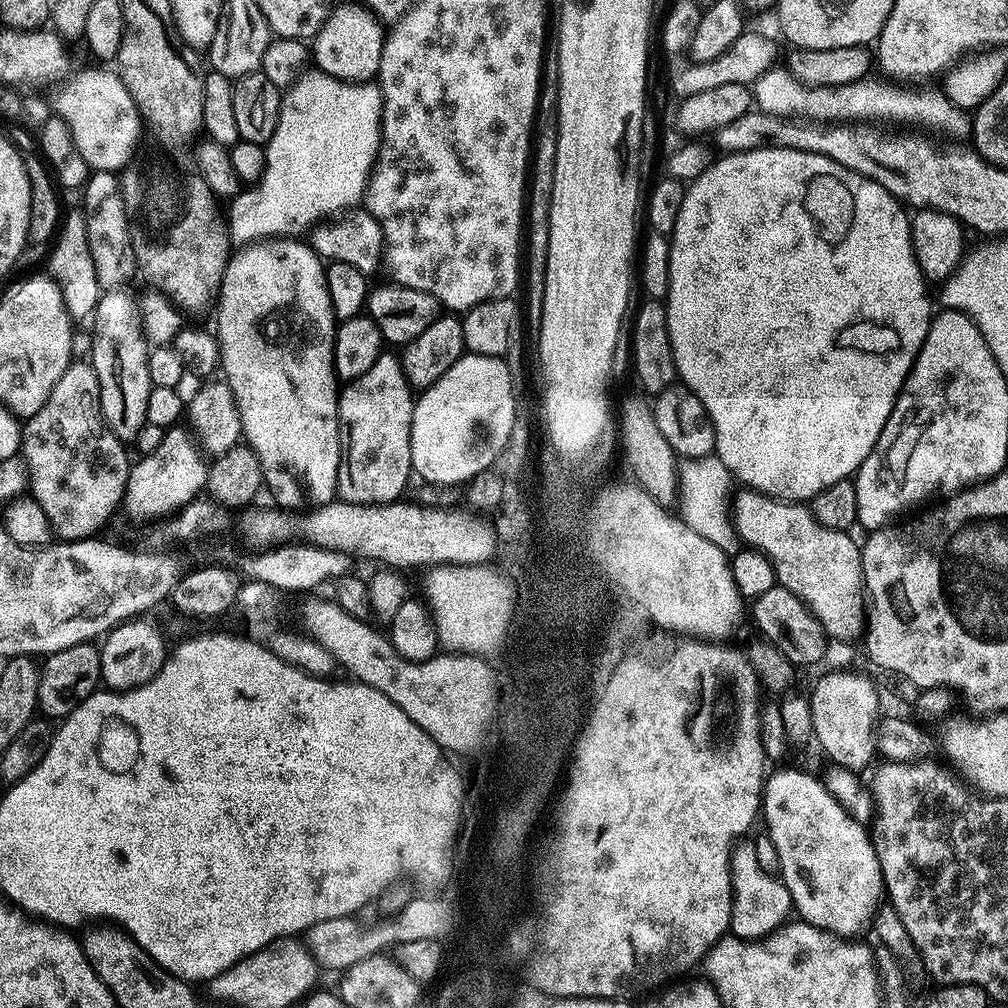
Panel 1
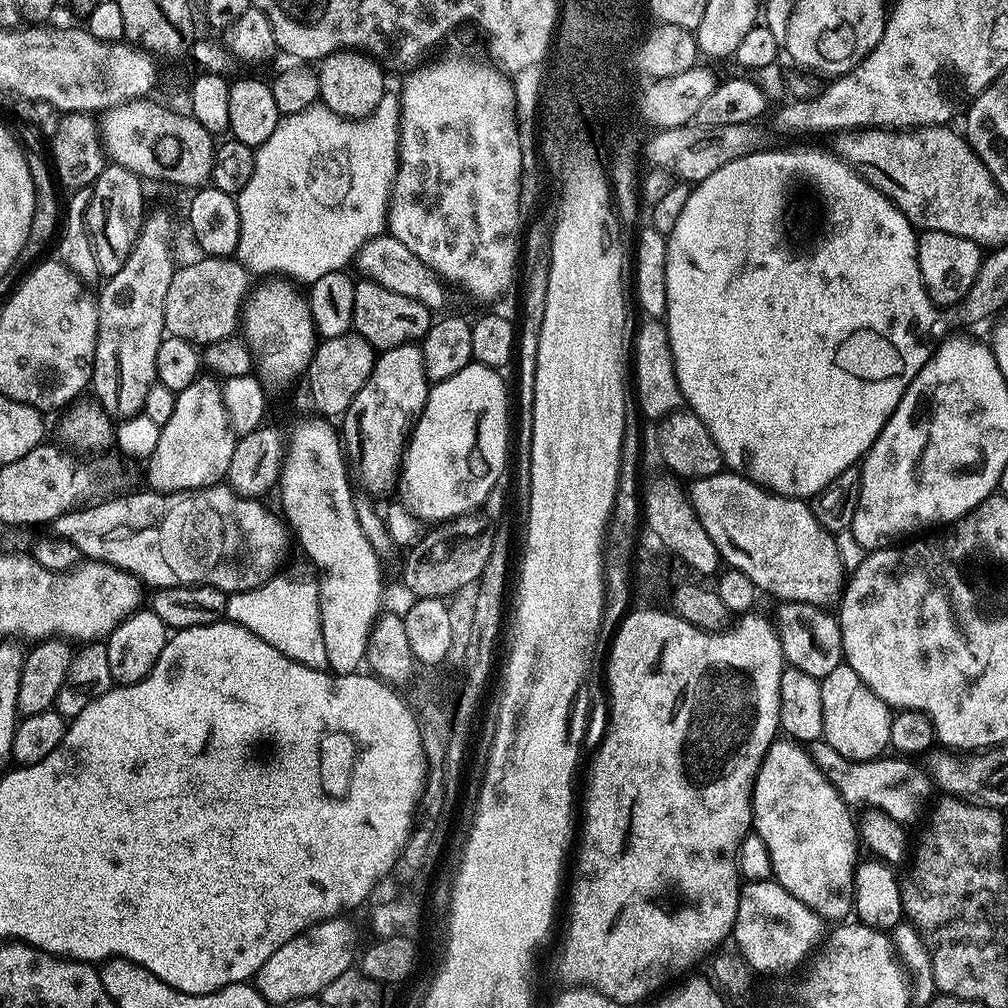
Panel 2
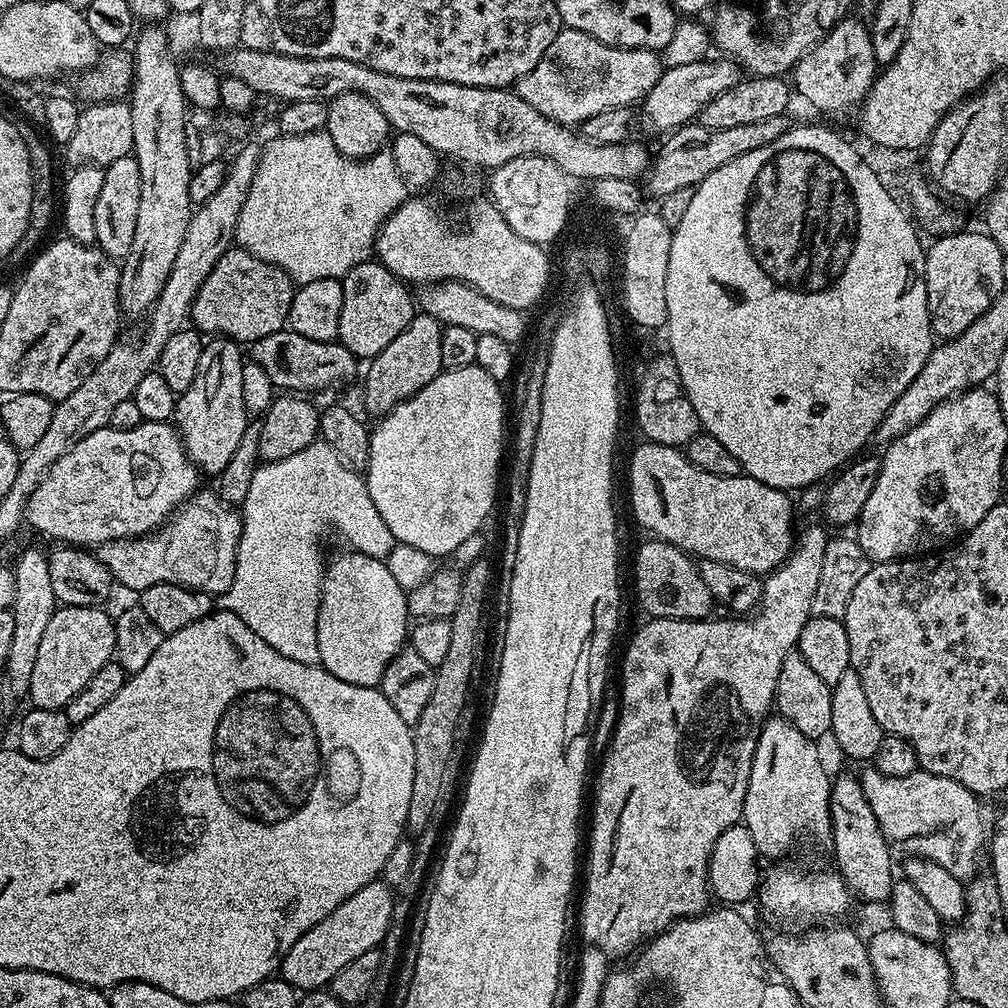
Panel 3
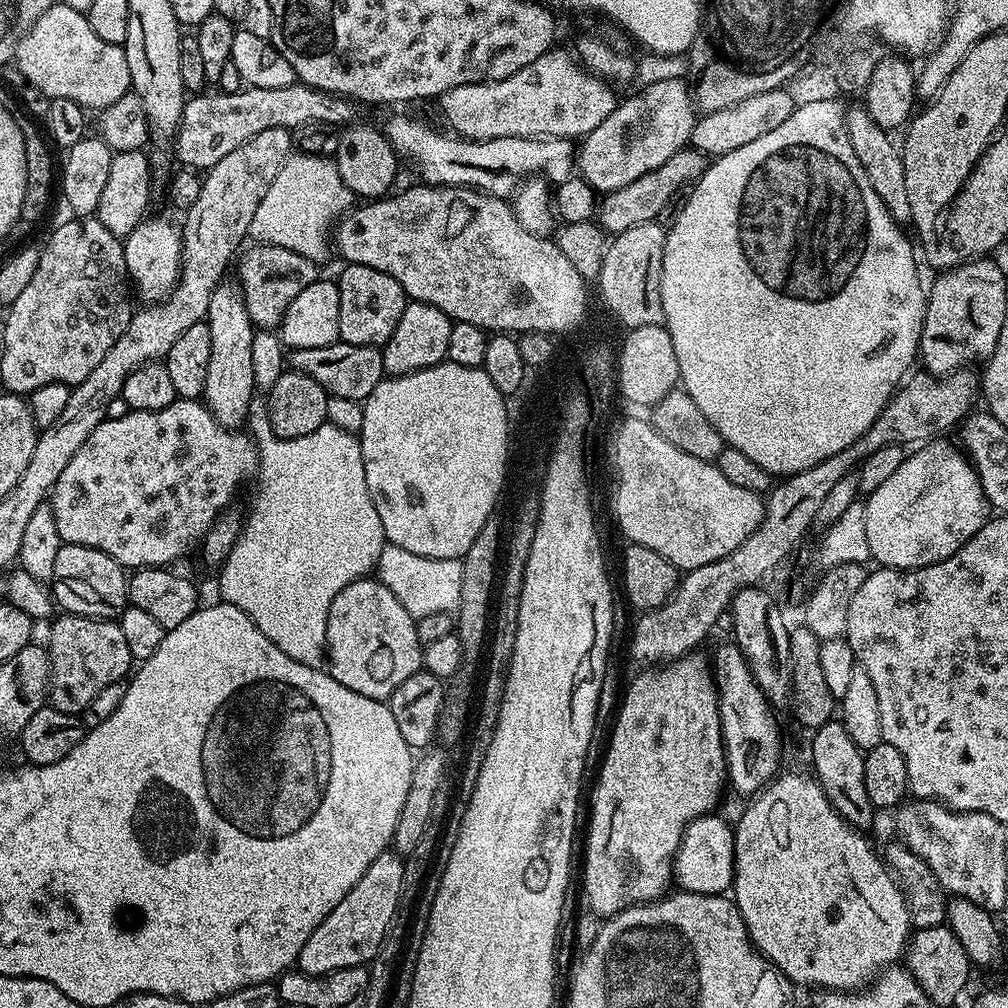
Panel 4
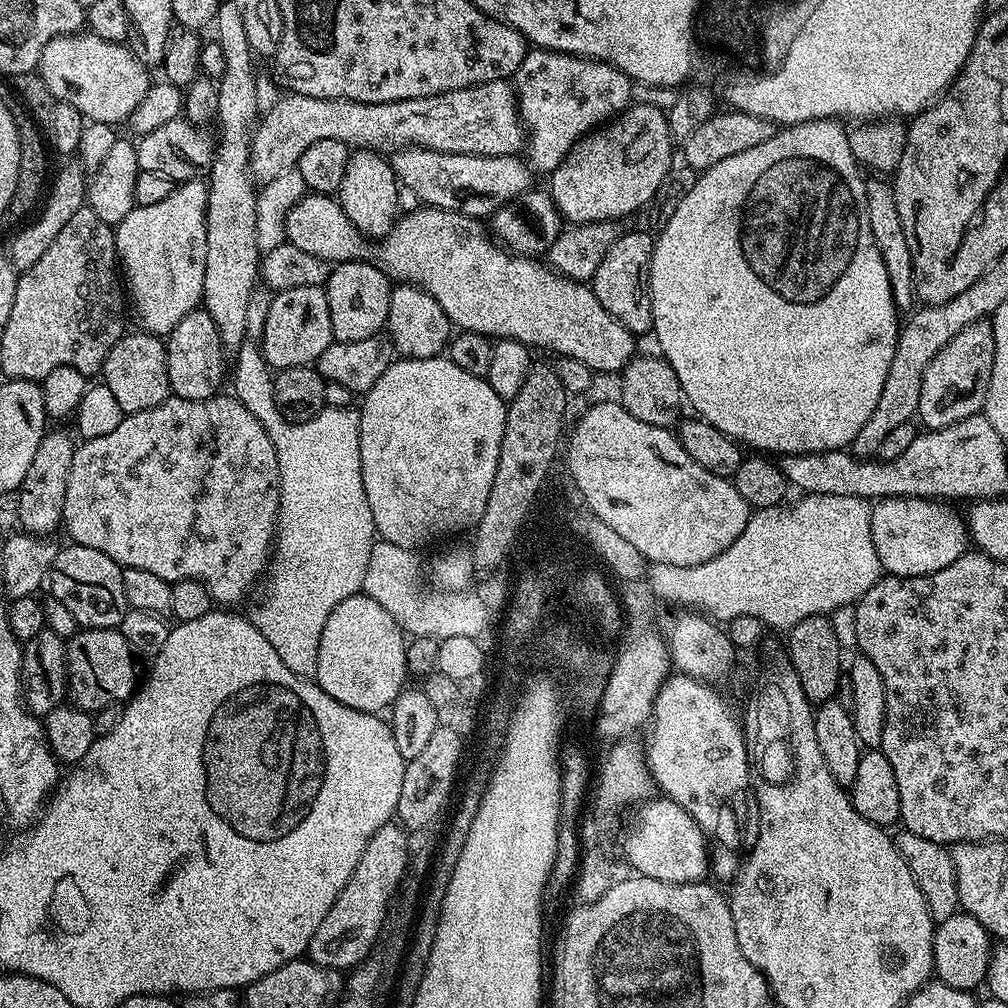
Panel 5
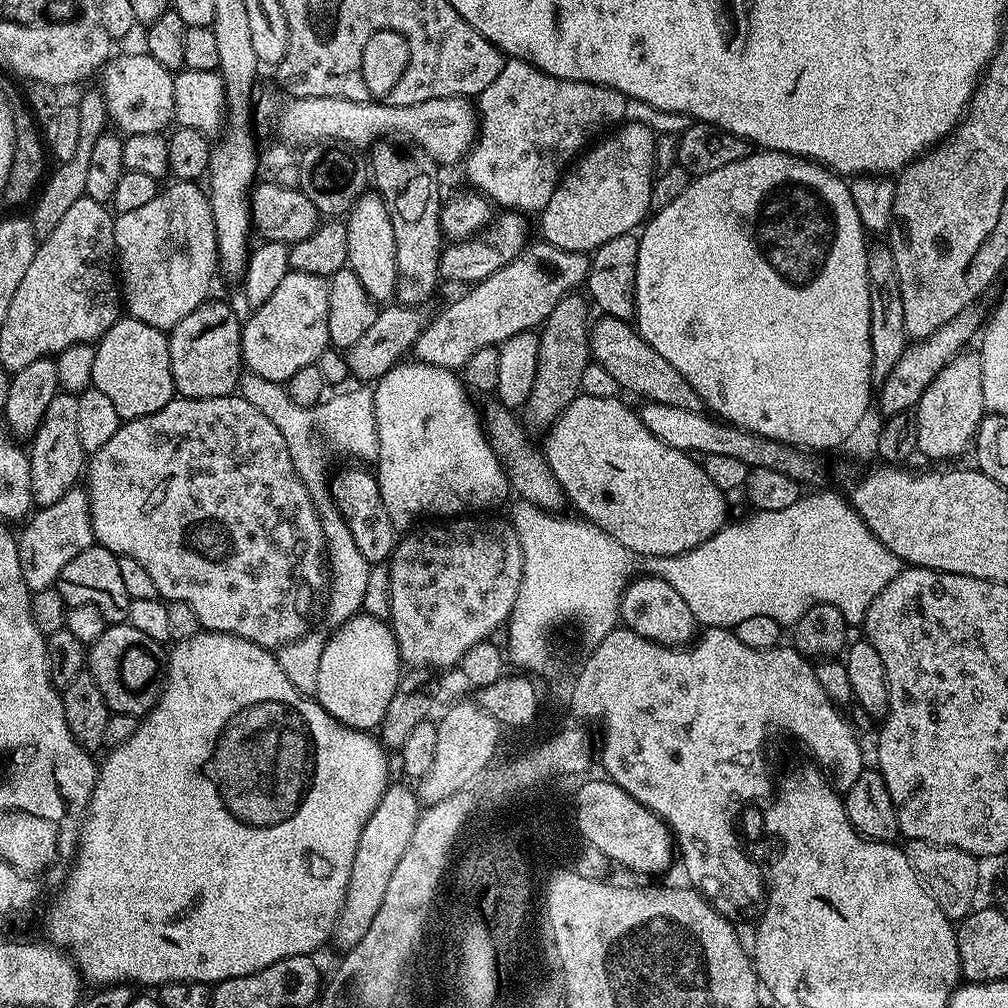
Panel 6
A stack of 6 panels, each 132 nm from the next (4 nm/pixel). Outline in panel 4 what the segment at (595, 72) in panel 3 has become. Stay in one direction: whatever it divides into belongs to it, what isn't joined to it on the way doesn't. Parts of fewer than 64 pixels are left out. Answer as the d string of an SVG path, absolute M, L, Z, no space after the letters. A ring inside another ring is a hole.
M550 50L546 54L542 54L542 58L534 58L534 62L530 62L530 66L522 66L522 70L518 70L518 74L510 74L510 78L502 78L485 84L467 84L445 92L443 96L439 97L438 104L440 104L440 112L444 115L445 122L449 124L447 127L455 135L465 140L493 140L499 136L567 136L569 138L583 138L590 134L596 126L600 126L606 118L610 117L611 112L616 108L618 97L612 93L614 88L609 81L601 80L599 76L589 72L571 51L556 51Z

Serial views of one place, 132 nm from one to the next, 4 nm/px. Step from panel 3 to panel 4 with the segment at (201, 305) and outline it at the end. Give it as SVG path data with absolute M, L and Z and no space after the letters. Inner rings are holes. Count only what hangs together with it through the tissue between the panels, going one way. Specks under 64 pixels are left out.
M253 243L251 247L248 253L245 251L239 257L238 283L244 295L246 310L257 329L276 330L279 329L290 302L294 302L294 298L298 298L306 286L321 279L322 272L316 269L319 268L317 261L302 258L302 254L294 254L294 250L286 250L286 246Z

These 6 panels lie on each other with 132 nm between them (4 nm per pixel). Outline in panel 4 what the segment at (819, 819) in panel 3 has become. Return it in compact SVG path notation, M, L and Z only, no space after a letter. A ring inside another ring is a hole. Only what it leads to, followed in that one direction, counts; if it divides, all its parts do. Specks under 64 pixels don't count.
M735 642L718 645L710 660L714 665L720 725L724 734L726 776L731 791L733 788L748 798L771 784L781 771L780 755L784 752L784 744L780 741L780 728L776 725L777 713L757 686L754 674L748 669L746 658Z

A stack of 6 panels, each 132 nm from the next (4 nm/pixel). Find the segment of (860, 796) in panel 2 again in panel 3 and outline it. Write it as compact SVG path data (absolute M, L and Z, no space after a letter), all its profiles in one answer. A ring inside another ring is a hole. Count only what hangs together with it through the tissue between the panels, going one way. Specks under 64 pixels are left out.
M875 767L867 768L869 769L860 774L863 793L866 794L870 808L878 820L879 828L883 830L888 842L898 850L900 848L906 852L905 855L934 861L960 879L966 880L974 876L977 871L976 860L983 844L984 847L986 844L986 832L984 836L984 822L978 804L979 797L961 783L954 782L950 778L943 778L942 775L930 774L921 768L902 777L888 777Z

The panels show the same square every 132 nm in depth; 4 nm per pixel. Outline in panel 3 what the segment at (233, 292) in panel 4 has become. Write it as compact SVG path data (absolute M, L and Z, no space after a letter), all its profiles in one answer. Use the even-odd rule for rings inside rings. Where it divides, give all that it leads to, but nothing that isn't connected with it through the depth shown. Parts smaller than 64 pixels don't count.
M212 338L205 343L202 358L198 361L198 374L194 374L194 382L190 382L190 390L179 393L176 401L174 427L180 434L180 441L188 452L188 457L201 473L209 472L212 478L219 476L242 442L242 434L250 425L250 413L246 406L246 398L242 398L242 370L246 356L240 353L241 345L227 338Z

